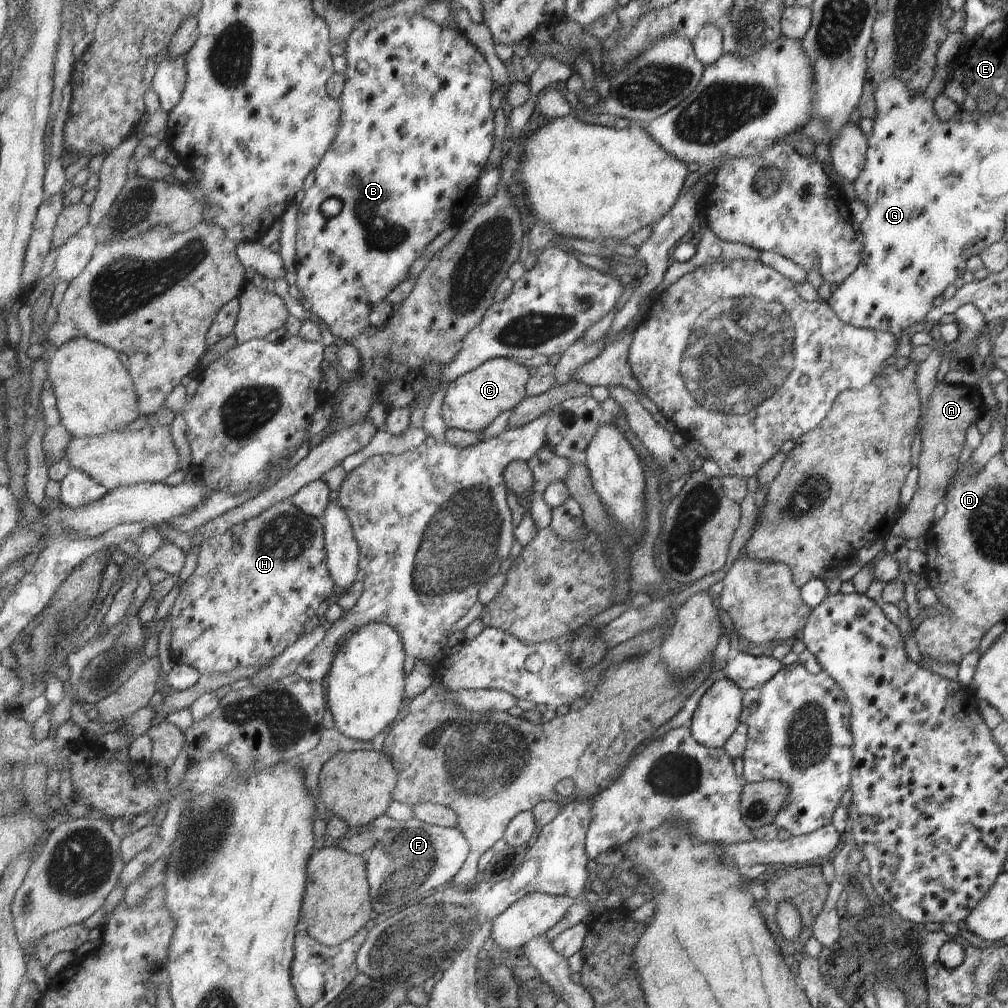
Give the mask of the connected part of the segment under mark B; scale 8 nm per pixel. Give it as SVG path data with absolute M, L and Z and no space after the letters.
M420 13L393 16L383 22L361 23L347 38L346 45L347 84L339 98L344 110L343 119L334 144L331 145L318 168L314 170L316 181L306 190L299 204L295 268L298 276L296 286L301 294L300 304L310 314L315 314L334 337L341 337L348 341L371 330L369 314L387 299L396 286L409 280L411 264L423 256L423 250L441 232L461 221L464 212L472 204L478 189L478 180L487 168L487 160L495 144L495 111L491 108L495 80L486 55L479 50L478 46L475 46L474 42L471 42L467 35L459 29L451 30L451 28L439 26L438 23L431 22L431 19L425 18Z

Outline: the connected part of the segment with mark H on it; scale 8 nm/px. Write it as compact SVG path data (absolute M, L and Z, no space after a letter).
M292 499L284 500L275 506L265 510L263 514L259 514L257 518L251 518L247 522L241 522L237 526L233 526L229 532L220 534L209 538L209 540L202 541L199 546L199 553L197 554L197 565L192 575L185 580L180 587L179 594L176 597L174 606L170 612L170 619L172 624L172 643L170 658L174 665L178 663L193 666L199 670L202 676L209 676L213 673L223 674L231 672L239 666L244 667L262 667L266 662L272 661L280 654L286 652L290 646L299 642L306 633L306 624L313 618L319 610L319 606L323 604L324 600L328 600L333 594L340 594L346 592L351 588L357 580L357 572L359 572L359 563L361 558L361 551L359 543L355 540L354 526L351 526L351 519L349 514L339 501L331 502L325 516L322 519L315 518L310 514L305 514L303 510L294 505Z

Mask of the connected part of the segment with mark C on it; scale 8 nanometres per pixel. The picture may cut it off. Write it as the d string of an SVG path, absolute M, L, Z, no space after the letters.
M501 357L488 360L478 369L455 379L454 383L448 385L449 390L443 402L443 418L447 426L450 429L483 432L497 420L497 416L507 410L514 410L526 400L527 384L531 377L527 366L516 359Z

